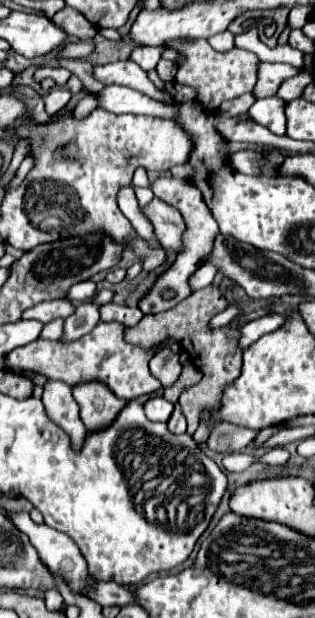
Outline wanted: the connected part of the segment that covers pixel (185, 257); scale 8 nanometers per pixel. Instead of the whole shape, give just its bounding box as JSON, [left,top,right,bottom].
[139,176,219,314]

